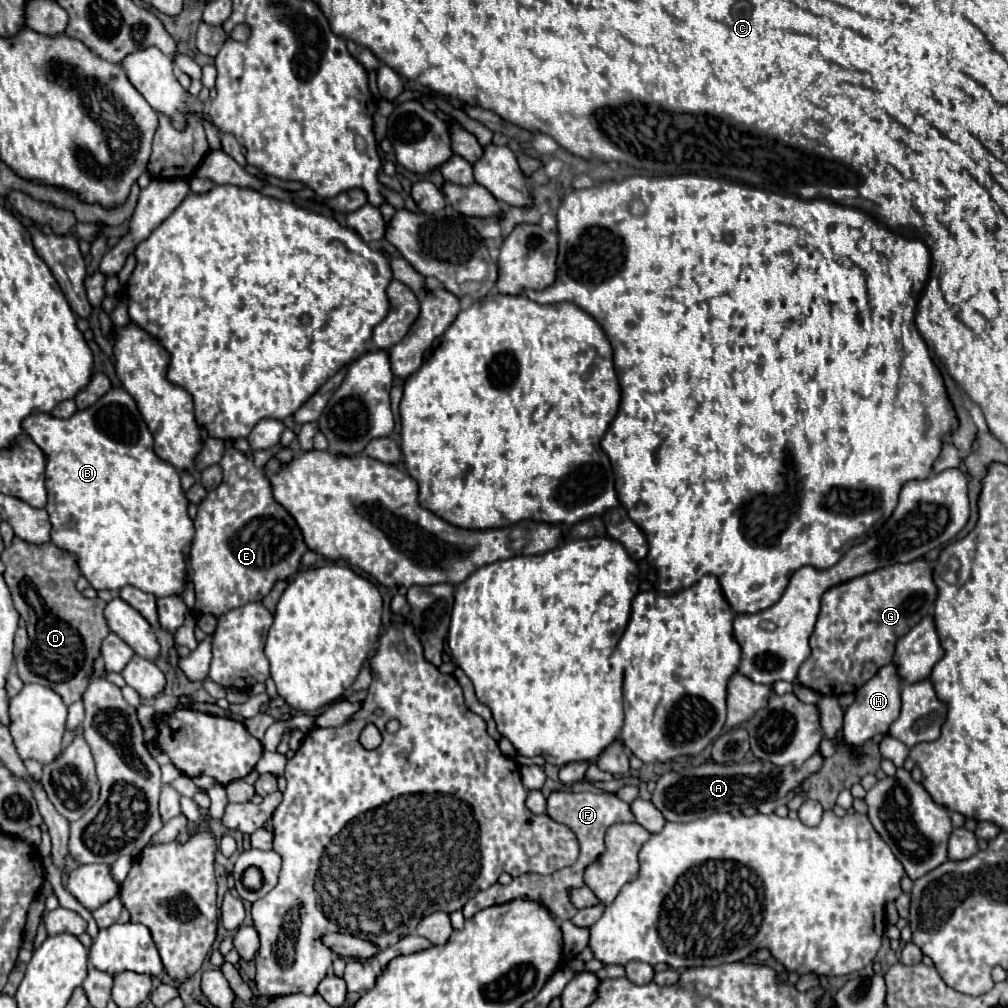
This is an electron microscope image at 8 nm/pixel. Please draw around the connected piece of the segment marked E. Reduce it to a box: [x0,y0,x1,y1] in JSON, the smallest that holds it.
[189,447,307,617]

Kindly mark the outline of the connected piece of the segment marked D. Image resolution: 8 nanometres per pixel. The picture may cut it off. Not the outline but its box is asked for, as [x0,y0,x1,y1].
[3,537,109,705]

